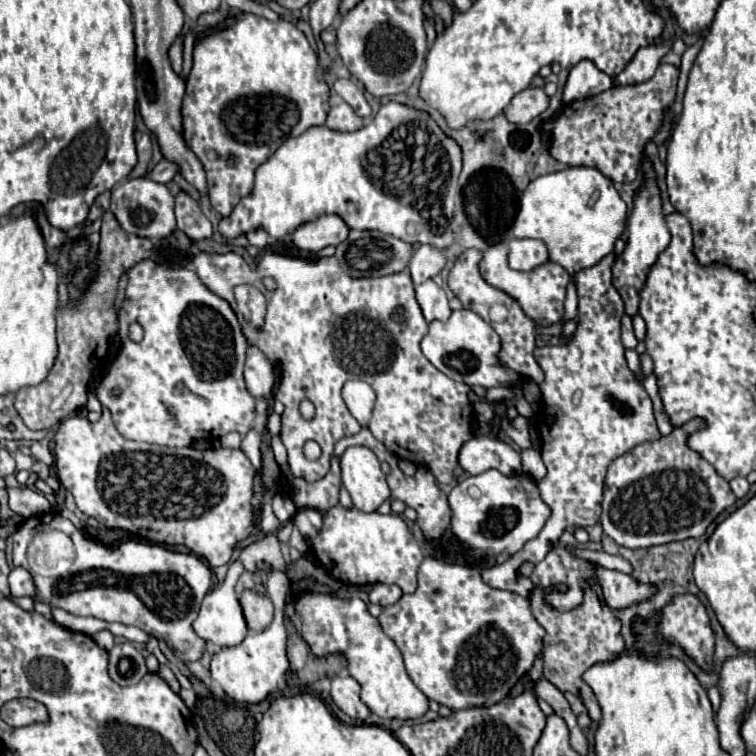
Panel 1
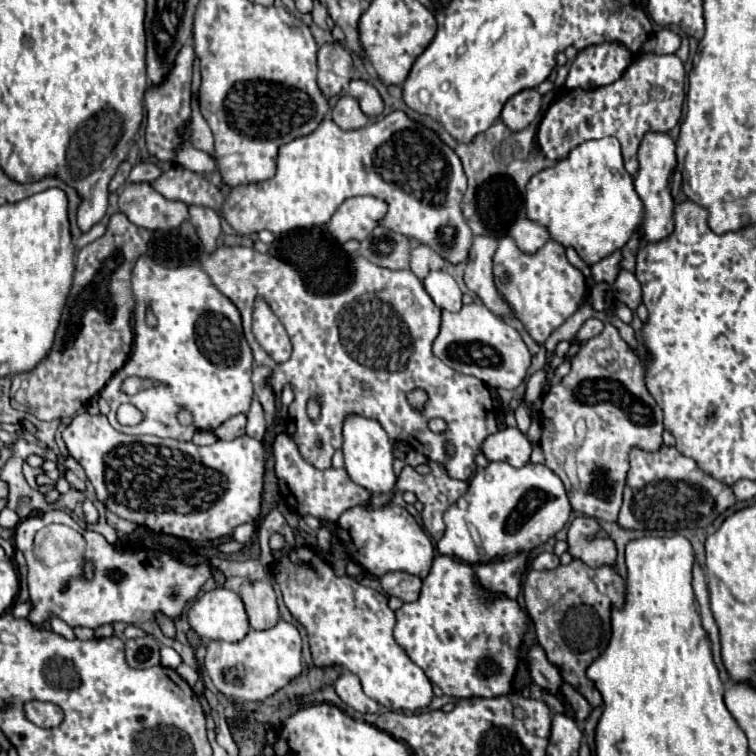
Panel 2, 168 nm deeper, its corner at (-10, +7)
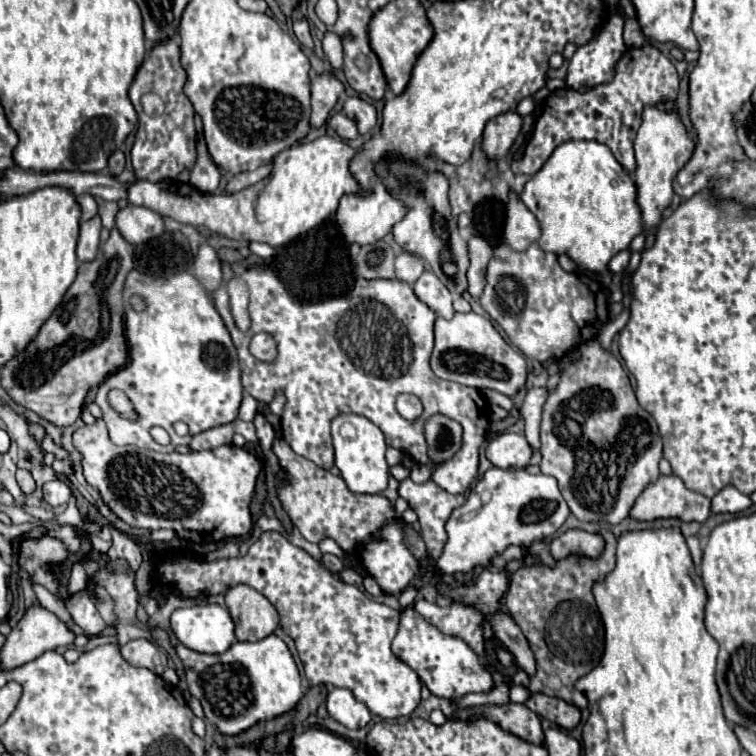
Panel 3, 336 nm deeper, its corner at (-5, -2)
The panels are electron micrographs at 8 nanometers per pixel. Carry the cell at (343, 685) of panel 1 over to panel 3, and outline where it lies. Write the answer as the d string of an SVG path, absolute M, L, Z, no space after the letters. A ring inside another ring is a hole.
M332 689L326 699L326 707L330 717L342 723L348 729L366 727L370 721L370 711L364 703L356 701L352 691L348 689Z

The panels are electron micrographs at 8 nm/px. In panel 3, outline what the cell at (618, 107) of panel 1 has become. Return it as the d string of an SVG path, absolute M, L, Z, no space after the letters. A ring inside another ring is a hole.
M654 45L634 47L626 49L624 55L618 59L614 67L614 77L610 83L596 85L584 93L574 91L570 87L552 91L544 101L544 109L536 119L534 133L524 149L522 159L512 163L514 173L534 175L546 159L552 155L552 151L570 139L594 139L598 143L604 143L612 149L616 161L632 173L636 167L634 161L634 149L632 141L636 137L636 131L640 127L640 115L646 105L660 103L664 99L670 99L670 107L674 103L674 97L679 90L679 76L676 67L670 63L668 57L660 53Z

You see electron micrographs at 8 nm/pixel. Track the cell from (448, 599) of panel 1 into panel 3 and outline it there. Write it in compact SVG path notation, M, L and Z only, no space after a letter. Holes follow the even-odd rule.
M412 607L402 611L398 635L392 643L392 651L400 657L406 665L410 665L420 681L438 697L444 699L458 699L466 693L488 693L492 689L492 675L486 671L482 661L476 653L462 641L442 631L434 629L422 615L418 615Z

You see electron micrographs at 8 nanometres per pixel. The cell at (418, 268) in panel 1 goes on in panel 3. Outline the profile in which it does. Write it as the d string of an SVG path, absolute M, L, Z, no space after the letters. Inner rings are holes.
M400 253L396 257L396 279L414 285L424 273L424 261L412 253Z

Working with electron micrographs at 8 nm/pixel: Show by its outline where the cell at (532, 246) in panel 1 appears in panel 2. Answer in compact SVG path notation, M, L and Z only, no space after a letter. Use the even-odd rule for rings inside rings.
M519 218L513 226L511 226L511 238L517 242L517 248L521 252L537 252L539 248L543 248L543 244L547 244L547 240L551 240L547 228L543 228L537 222L531 222L527 218Z

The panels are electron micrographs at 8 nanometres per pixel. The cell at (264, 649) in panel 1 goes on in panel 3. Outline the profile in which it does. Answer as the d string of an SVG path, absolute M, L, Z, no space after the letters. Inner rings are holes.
M268 635L256 643L236 641L220 655L196 653L182 643L174 643L186 673L190 693L202 703L206 721L222 735L240 735L258 721L268 721L292 711L302 699L300 673L286 643Z

